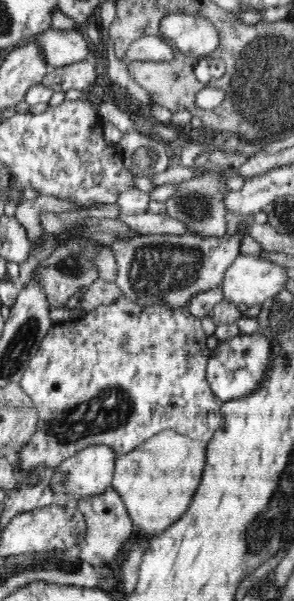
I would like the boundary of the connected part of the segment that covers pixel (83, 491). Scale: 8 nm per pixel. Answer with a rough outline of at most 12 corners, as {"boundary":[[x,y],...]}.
{"boundary":[[86,446],[54,468],[53,504],[77,506],[111,487],[111,446]]}

